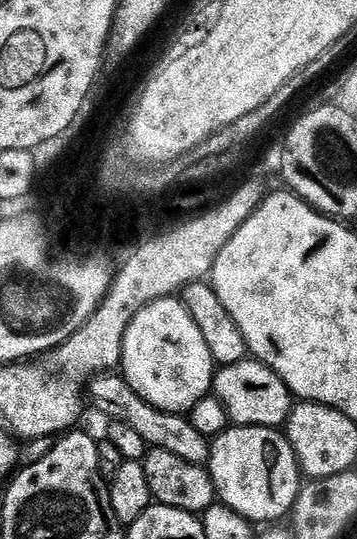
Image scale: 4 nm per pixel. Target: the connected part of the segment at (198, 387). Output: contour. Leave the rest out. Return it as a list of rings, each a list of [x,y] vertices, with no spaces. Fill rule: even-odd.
[[[178,297],[157,300],[133,316],[123,341],[121,376],[153,408],[186,415],[212,393],[216,369],[201,328]]]

